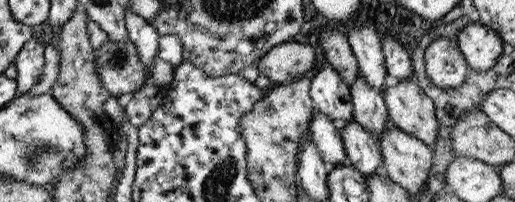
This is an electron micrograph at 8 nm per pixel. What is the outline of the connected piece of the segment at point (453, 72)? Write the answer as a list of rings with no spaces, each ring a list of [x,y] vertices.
[[[454,36],[434,38],[424,52],[424,60],[427,77],[438,88],[456,88],[470,76],[467,60]]]

